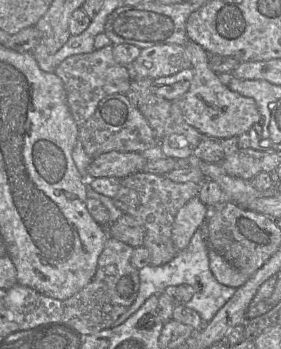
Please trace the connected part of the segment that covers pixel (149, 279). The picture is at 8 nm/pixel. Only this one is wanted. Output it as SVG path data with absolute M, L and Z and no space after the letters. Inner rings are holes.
M202 226L192 236L189 245L168 263L161 266L148 265L139 271L140 287L136 300L114 323L118 326L133 315L144 302L152 295L163 293L168 286L188 284L193 287L192 298L185 303L185 306L196 311L205 324L209 323L219 309L233 296L236 289L220 284L212 274L209 267L208 245L203 238Z

